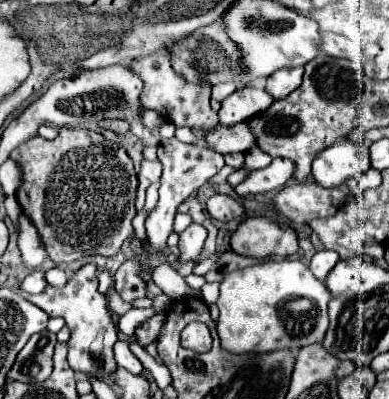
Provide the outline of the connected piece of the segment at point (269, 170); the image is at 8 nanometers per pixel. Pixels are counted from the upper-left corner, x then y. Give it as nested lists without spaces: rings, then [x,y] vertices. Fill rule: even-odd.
[[[276,157],[272,159],[272,163],[264,169],[252,171],[240,185],[234,187],[238,197],[246,197],[246,195],[258,195],[258,193],[268,193],[274,189],[280,189],[282,185],[286,185],[292,177],[292,161]]]

